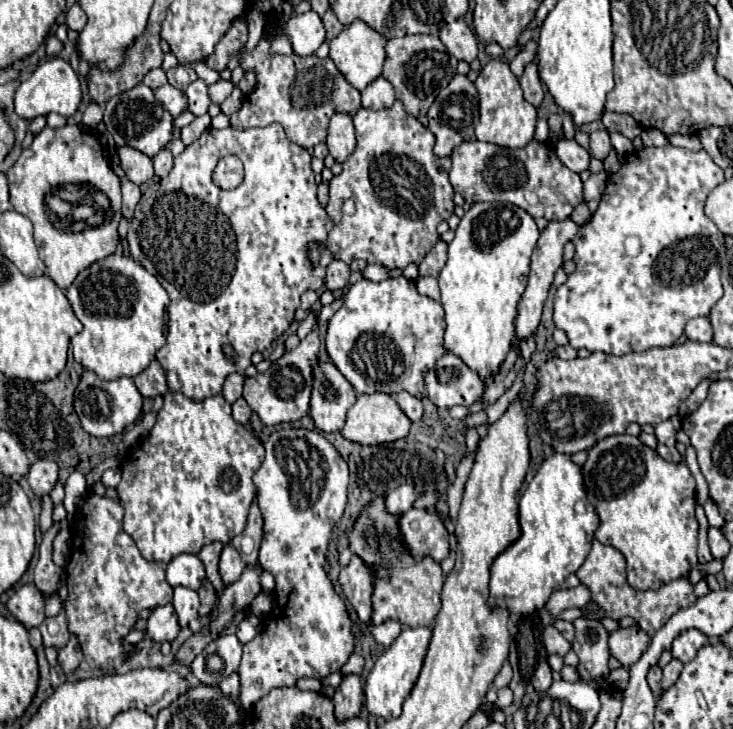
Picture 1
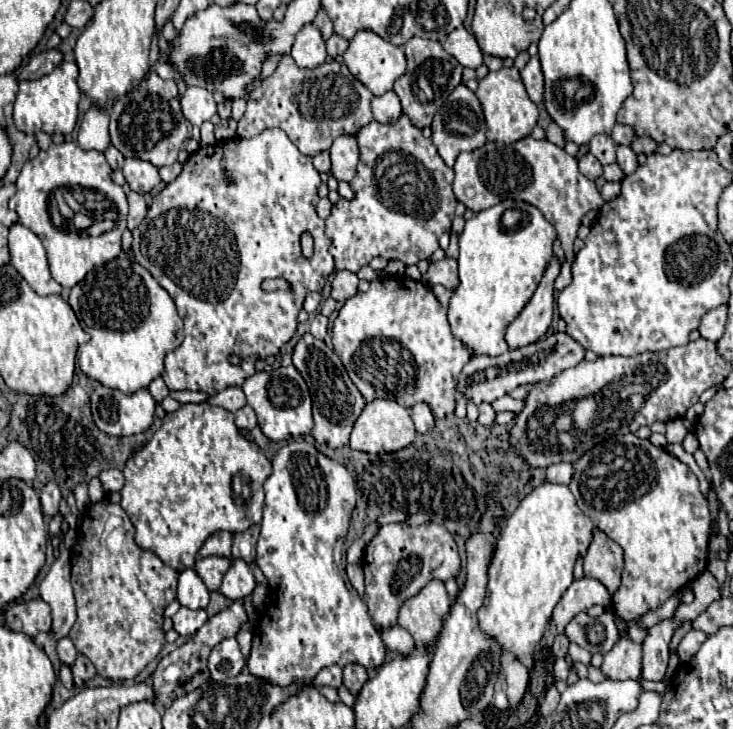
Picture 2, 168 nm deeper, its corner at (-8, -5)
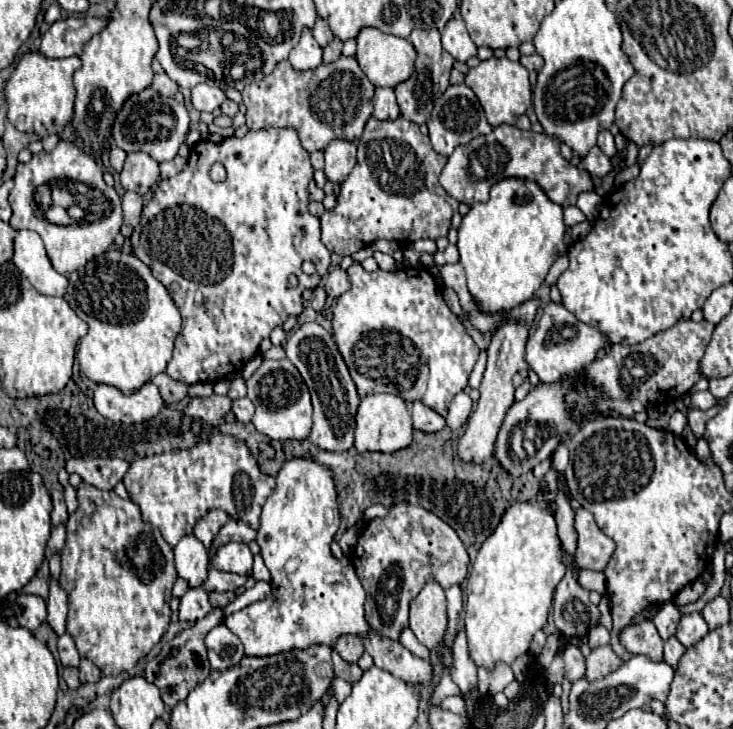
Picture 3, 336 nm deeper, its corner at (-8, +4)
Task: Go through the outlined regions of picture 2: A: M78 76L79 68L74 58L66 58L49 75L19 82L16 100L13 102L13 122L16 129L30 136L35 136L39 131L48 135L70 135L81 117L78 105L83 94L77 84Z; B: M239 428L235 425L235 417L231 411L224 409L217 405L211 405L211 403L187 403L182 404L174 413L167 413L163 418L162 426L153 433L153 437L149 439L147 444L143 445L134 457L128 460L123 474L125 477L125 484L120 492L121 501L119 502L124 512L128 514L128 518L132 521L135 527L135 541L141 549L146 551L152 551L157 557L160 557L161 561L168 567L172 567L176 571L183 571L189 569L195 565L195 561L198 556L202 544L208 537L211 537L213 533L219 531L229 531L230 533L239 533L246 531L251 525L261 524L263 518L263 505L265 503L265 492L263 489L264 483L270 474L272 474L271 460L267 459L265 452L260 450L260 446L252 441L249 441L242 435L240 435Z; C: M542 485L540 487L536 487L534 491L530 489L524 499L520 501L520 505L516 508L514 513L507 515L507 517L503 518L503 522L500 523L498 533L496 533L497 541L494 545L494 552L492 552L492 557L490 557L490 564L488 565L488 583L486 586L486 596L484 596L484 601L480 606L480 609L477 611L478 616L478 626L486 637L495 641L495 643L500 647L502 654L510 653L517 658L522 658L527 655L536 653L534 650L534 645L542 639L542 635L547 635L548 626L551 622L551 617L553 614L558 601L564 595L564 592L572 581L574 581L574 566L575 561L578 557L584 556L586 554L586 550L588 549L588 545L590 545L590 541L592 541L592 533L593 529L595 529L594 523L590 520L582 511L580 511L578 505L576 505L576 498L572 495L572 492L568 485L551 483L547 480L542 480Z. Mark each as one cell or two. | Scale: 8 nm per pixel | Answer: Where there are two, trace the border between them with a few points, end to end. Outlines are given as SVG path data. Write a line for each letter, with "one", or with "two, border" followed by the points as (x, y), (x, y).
A: one
B: one
C: one

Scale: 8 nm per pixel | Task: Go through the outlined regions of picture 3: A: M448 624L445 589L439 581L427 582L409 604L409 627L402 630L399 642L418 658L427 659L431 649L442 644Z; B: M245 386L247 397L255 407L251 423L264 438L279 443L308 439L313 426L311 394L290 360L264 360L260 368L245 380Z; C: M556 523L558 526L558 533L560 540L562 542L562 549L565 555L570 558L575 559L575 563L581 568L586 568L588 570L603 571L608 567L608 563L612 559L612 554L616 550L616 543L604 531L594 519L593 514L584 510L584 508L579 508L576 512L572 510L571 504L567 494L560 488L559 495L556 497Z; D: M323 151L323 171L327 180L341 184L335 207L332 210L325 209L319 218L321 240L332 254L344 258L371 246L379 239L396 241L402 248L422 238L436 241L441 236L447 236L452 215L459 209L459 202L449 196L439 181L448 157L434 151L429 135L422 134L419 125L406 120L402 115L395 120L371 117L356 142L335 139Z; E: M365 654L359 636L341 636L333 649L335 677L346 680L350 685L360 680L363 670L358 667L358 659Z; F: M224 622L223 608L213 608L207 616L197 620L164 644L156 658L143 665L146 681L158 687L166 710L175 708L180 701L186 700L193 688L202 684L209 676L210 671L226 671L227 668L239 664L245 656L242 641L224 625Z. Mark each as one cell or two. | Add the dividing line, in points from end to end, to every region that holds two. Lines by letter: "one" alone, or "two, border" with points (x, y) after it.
A: two, border (409, 627), (415, 637), (430, 649)
B: one
C: two, border (575, 512), (574, 527), (577, 537), (575, 557)
D: two, border (356, 142), (356, 163), (351, 172), (341, 182), (341, 185)
E: two, border (333, 651), (349, 663), (357, 663)
F: two, border (223, 623), (216, 625), (204, 638), (206, 656), (211, 670)

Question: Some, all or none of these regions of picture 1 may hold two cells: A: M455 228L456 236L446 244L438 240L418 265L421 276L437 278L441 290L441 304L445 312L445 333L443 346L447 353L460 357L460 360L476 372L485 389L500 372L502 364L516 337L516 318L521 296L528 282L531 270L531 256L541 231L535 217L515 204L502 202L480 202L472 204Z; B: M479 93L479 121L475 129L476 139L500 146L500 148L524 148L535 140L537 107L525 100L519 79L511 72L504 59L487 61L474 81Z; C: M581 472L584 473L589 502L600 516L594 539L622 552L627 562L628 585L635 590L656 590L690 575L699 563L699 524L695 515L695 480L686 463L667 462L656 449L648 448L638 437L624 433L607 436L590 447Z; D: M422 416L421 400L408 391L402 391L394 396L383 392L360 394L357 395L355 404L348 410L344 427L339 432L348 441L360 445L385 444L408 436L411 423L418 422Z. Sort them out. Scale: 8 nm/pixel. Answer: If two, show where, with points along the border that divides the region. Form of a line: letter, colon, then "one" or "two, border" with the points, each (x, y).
A: two, border (447, 245), (446, 261), (437, 277)
B: one
C: one
D: two, border (394, 396), (395, 402), (411, 422)

